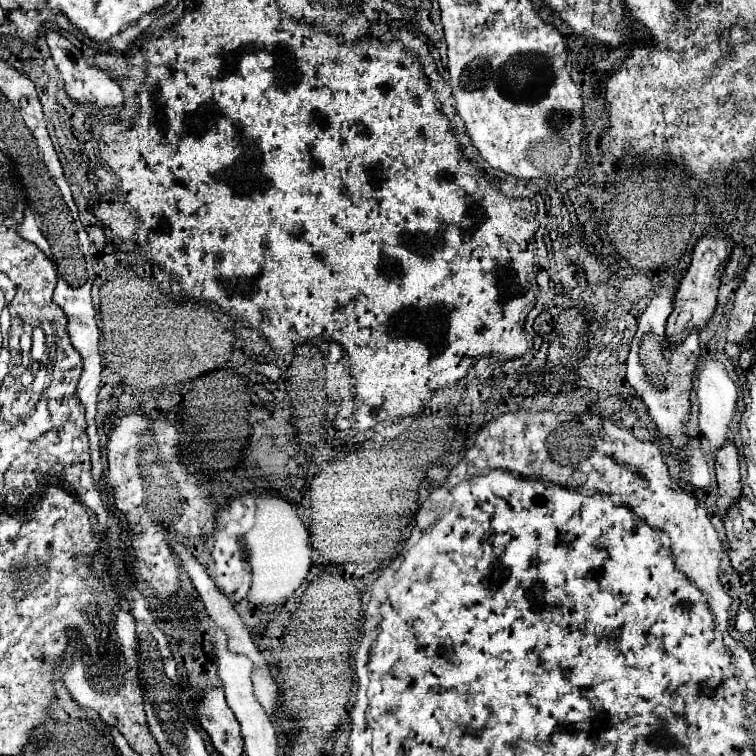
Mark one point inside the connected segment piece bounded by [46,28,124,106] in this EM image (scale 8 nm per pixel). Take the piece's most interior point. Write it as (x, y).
(84, 83)

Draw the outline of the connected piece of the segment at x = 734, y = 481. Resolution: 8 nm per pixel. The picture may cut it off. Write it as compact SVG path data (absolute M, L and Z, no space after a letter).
M728 440L724 446L716 450L716 478L720 488L720 498L716 506L718 506L718 512L722 514L734 502L734 498L740 496L742 492L740 470L738 470L738 450L732 440Z

